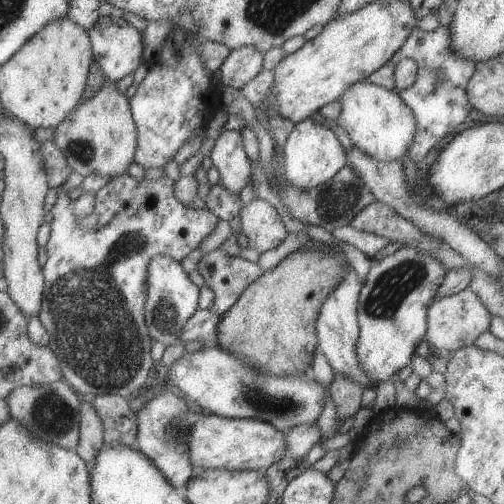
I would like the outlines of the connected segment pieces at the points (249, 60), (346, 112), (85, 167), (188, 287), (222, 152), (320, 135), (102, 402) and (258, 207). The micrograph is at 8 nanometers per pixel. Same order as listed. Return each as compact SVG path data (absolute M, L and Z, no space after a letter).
M242 46L229 51L218 68L220 80L225 86L239 89L262 69L262 53L256 48Z
M365 78L347 86L337 100L340 113L334 123L343 128L353 145L368 157L381 162L405 161L416 122L396 90L374 85Z
M105 79L93 96L84 101L79 100L76 107L54 128L52 141L63 151L63 156L72 172L83 178L91 173L109 178L125 174L127 166L134 162L136 145L136 130L130 113L129 101L123 93L117 90L114 82Z
M155 255L146 264L146 299L144 317L151 339L167 345L176 343L187 317L197 310L198 288L191 283L179 261L167 255Z
M222 130L214 141L210 159L220 176L219 182L229 192L235 193L238 196L238 192L249 182L249 168L240 132Z
M310 118L294 123L287 135L284 149L284 175L292 187L309 189L329 180L346 162L346 152L341 147L332 125L321 124Z
M95 395L91 406L101 419L103 443L113 441L137 448L136 418L127 405L127 399L117 395Z
M258 197L242 205L236 224L248 239L247 246L259 254L276 247L287 234L275 208Z

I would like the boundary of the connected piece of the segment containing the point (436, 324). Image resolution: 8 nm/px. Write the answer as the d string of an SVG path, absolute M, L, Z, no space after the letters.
M463 289L454 295L435 299L426 310L426 331L424 340L428 342L433 353L452 353L463 347L473 346L479 334L488 330L491 315L479 300L479 297L469 289Z

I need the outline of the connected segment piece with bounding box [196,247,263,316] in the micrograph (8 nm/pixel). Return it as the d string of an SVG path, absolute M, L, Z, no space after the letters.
M220 247L204 253L196 270L214 294L209 310L219 316L232 306L250 282L263 274L257 263L228 256Z

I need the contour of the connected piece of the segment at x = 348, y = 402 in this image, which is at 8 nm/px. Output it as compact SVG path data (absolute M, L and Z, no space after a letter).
M334 374L328 389L334 402L336 416L341 422L353 416L361 407L359 404L361 404L360 396L363 388L348 379L348 376Z

